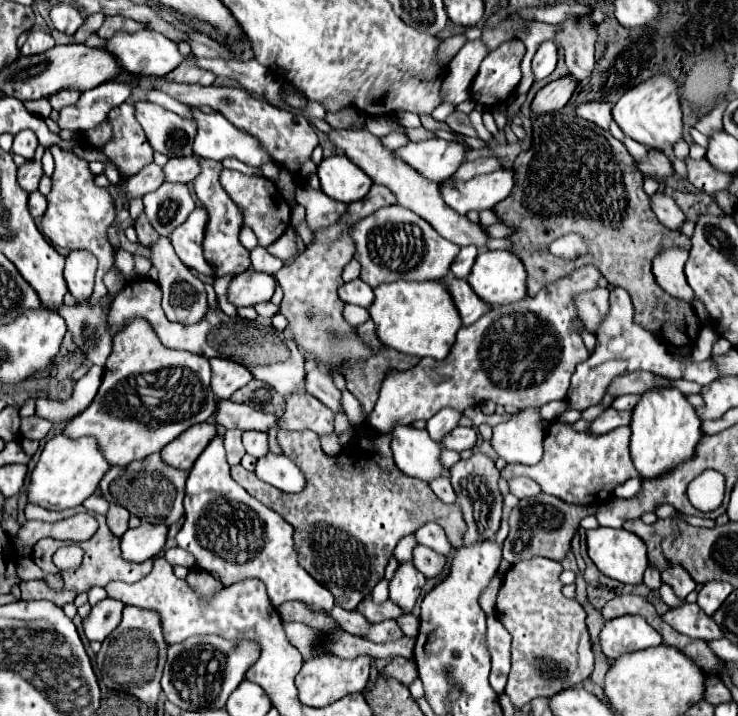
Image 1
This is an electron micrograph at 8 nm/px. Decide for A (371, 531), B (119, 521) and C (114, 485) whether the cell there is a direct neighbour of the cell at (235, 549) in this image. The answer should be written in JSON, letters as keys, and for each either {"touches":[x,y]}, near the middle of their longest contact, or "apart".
{"A":{"touches":[293,534]},"B":"apart","C":{"touches":[184,496]}}

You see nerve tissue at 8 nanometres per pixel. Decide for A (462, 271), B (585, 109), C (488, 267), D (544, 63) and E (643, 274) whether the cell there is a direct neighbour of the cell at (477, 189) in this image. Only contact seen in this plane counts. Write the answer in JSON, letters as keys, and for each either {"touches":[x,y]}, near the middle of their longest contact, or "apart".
{"A":"apart","B":"apart","C":"apart","D":"apart","E":{"touches":[509,194]}}

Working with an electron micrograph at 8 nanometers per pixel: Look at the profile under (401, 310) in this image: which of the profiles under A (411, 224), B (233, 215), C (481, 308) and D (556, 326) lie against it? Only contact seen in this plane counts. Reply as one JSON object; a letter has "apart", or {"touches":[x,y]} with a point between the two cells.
{"A":{"touches":[409,280]},"B":"apart","C":{"touches":[454,302]},"D":{"touches":[452,345]}}

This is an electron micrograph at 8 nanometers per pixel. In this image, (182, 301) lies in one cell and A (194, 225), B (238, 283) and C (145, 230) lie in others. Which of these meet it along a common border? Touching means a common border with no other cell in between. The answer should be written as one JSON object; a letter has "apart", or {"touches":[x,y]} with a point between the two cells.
{"A":{"touches":[176,254]},"B":"apart","C":{"touches":[153,241]}}

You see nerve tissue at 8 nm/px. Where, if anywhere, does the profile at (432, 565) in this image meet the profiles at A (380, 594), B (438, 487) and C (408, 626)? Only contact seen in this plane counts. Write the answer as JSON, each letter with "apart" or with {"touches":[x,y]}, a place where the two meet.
{"A":"apart","B":"apart","C":"apart"}

